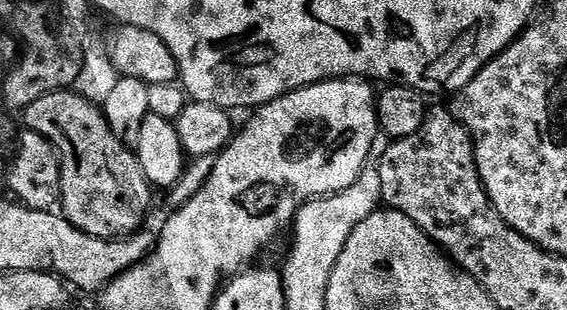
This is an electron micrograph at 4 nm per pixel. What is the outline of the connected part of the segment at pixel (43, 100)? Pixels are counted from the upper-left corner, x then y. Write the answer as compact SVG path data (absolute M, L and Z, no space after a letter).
M73 89L56 91L39 97L30 107L25 108L23 118L25 118L24 126L42 135L62 162L59 211L68 223L91 237L104 239L119 239L122 235L131 235L144 224L141 222L149 211L151 184L145 180L136 154L109 128L105 112L96 102L89 103L85 96L78 95Z

